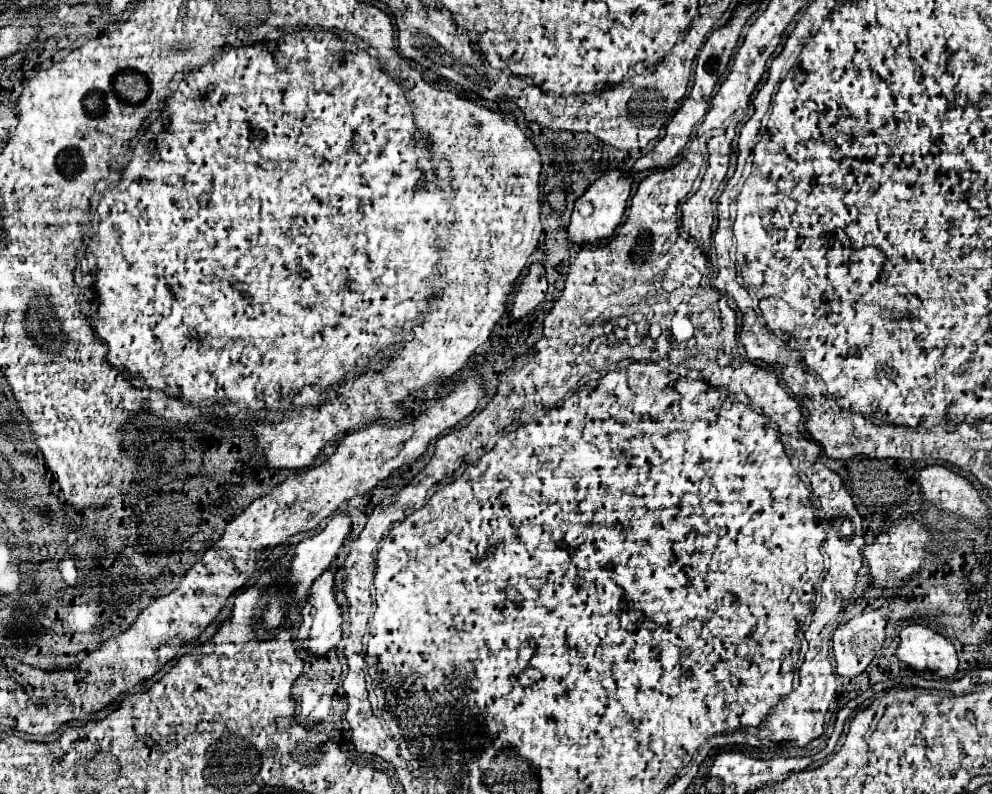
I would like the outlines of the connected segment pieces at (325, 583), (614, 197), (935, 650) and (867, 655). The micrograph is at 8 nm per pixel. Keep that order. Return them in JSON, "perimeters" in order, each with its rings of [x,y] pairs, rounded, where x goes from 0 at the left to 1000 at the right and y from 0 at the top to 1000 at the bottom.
{"perimeters":[[[[329,717],[317,734],[315,734],[315,742],[313,742],[313,752],[310,752],[310,762],[315,764],[313,767],[313,775],[310,775],[310,767],[304,770],[304,787],[300,790],[300,797],[298,797],[298,805],[300,805],[300,815],[306,815],[310,817],[313,822],[317,825],[327,825],[329,820],[333,820],[335,815],[341,812],[343,802],[345,802],[345,790],[347,790],[347,780],[345,780],[345,762],[341,759],[339,754],[339,724],[337,719]]],[[[615,215],[609,223],[605,223],[601,230],[597,230],[591,238],[591,243],[583,248],[579,256],[577,278],[573,283],[573,304],[581,309],[599,309],[613,301],[627,278],[631,251],[635,246],[635,233],[637,225],[633,220],[627,220],[625,215]]],[[[915,787],[907,795],[903,827],[923,845],[940,845],[948,853],[960,853],[966,843],[962,812],[931,787]]],[[[883,770],[869,772],[841,795],[843,845],[849,853],[867,850],[891,810],[893,780]]]]}

